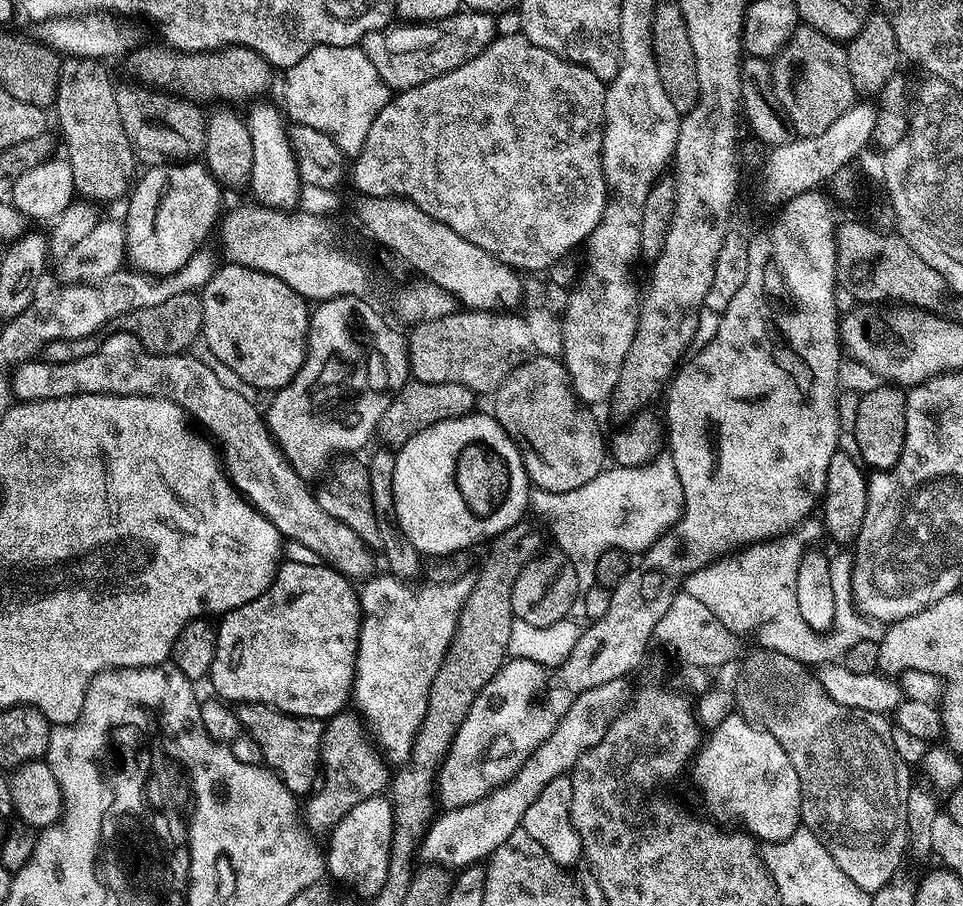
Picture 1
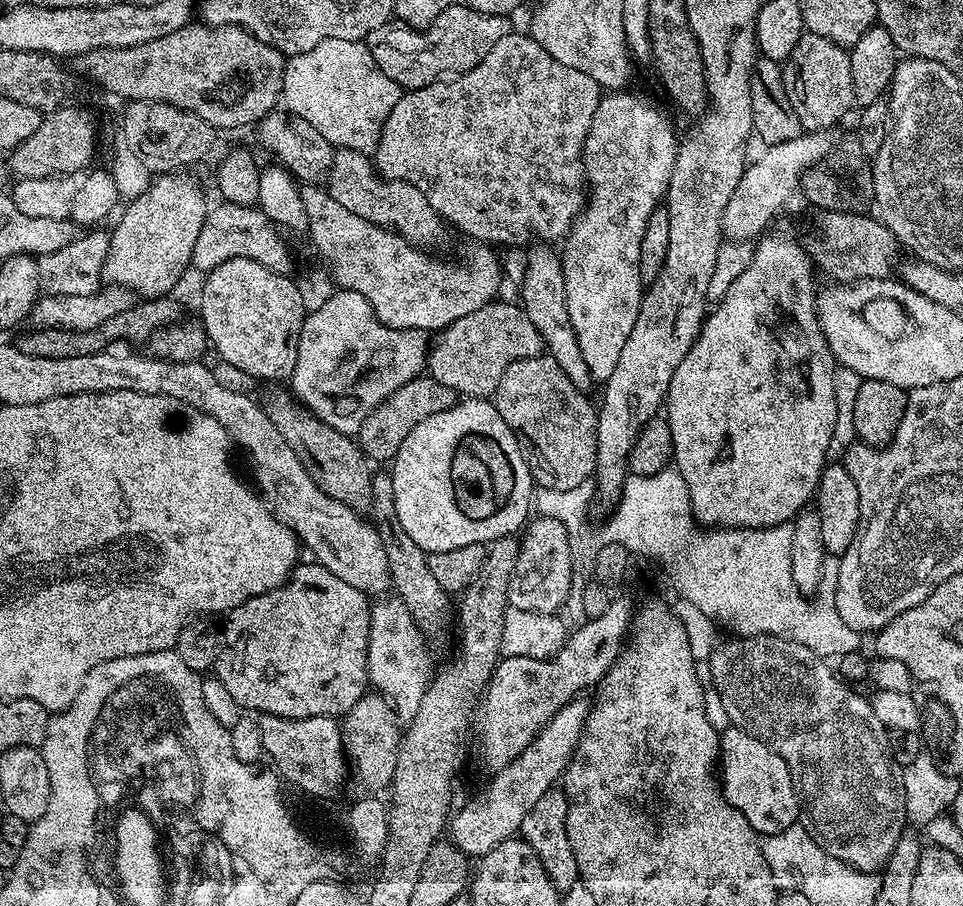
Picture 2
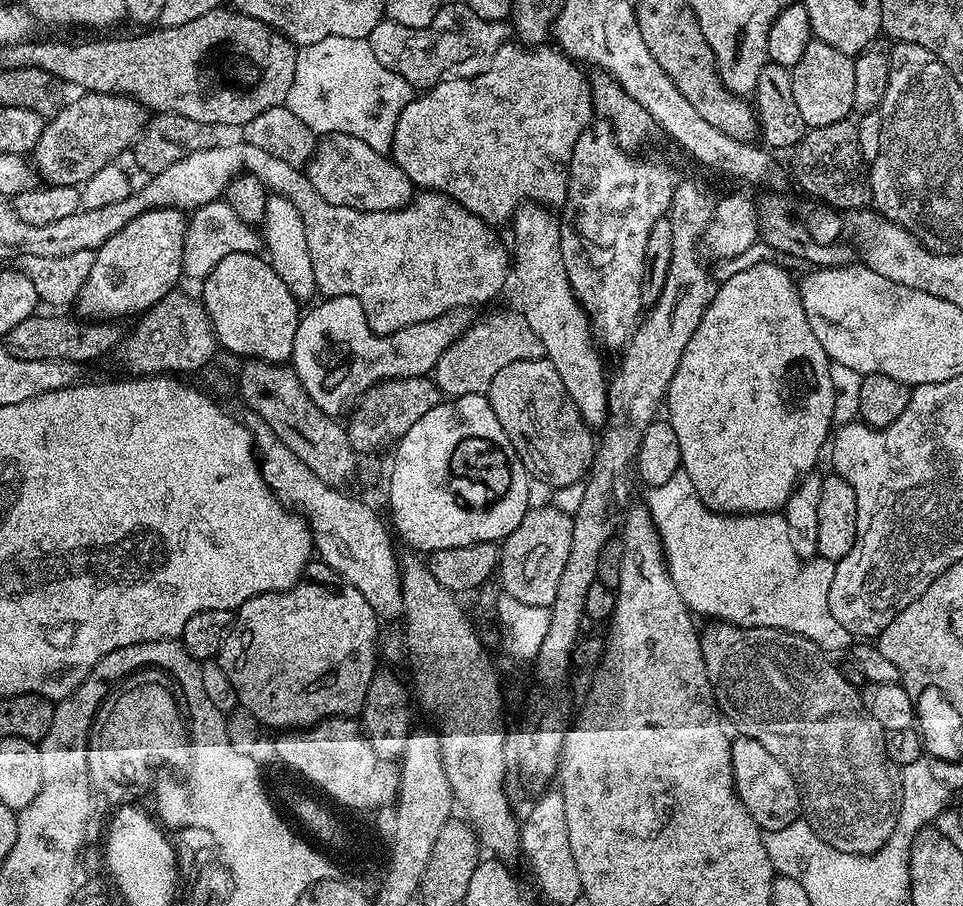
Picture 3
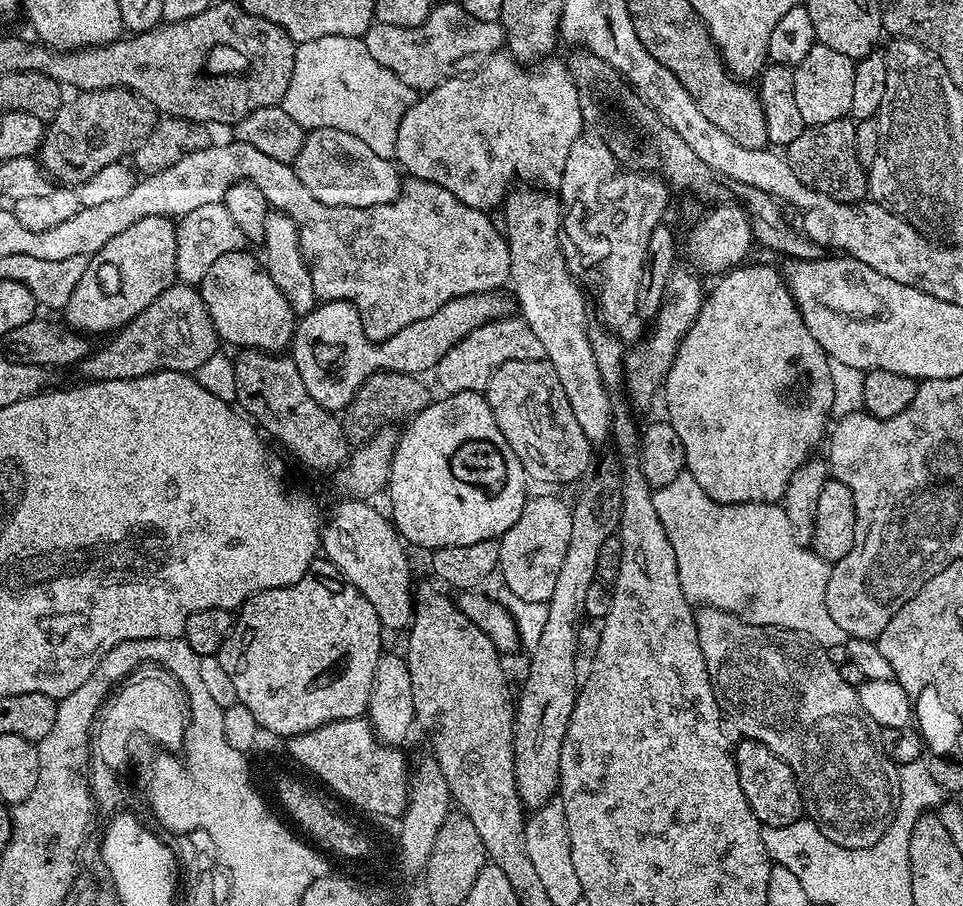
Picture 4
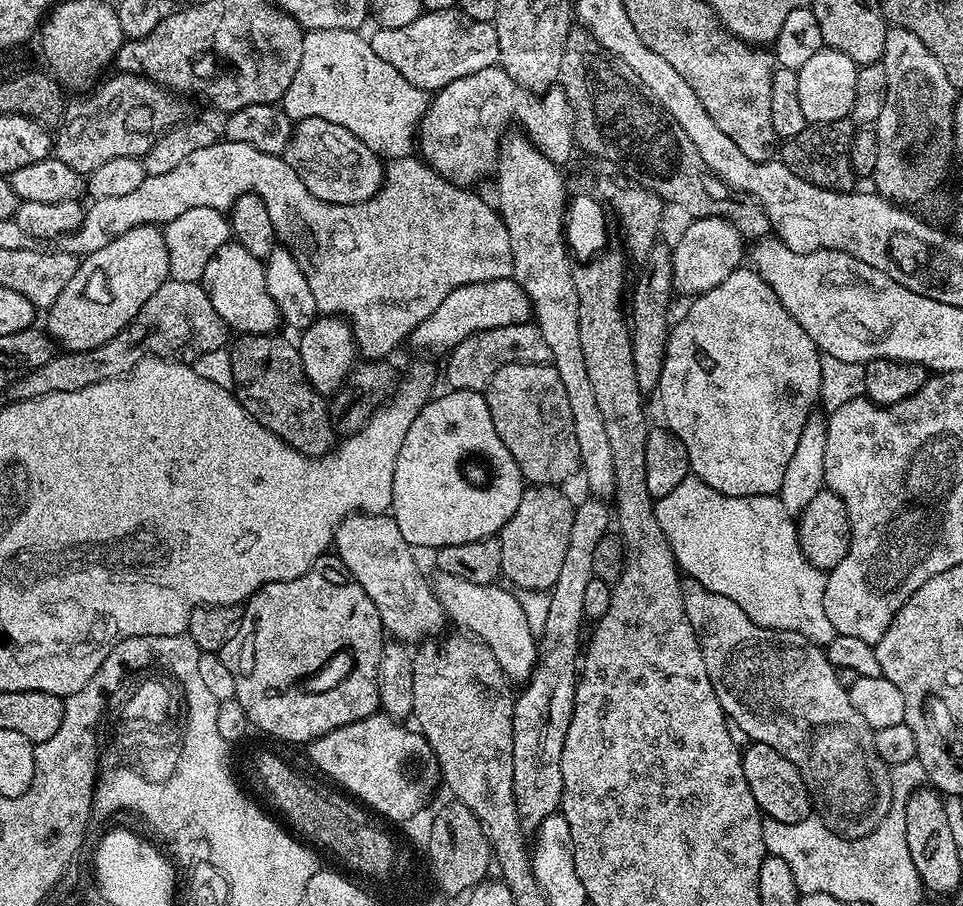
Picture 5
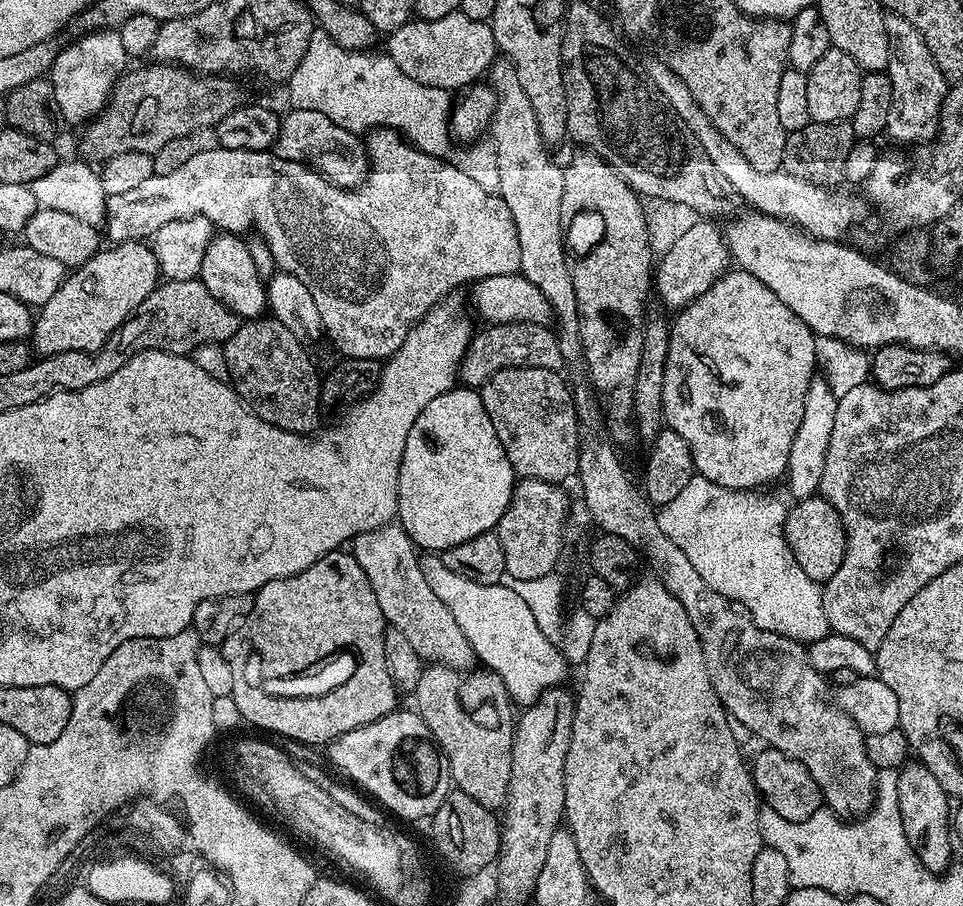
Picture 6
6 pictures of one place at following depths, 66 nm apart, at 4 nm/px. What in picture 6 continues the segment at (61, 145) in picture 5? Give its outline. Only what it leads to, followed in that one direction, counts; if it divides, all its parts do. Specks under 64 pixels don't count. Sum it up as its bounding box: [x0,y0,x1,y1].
[79,62,241,162]

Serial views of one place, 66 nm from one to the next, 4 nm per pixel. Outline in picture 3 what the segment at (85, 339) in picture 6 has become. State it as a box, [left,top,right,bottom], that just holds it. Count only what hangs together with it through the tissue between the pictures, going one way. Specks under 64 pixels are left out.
[78,208,189,318]

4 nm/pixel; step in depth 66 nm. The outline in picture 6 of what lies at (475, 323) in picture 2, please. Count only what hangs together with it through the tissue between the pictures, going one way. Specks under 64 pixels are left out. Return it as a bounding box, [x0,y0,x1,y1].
[460,322,565,389]

